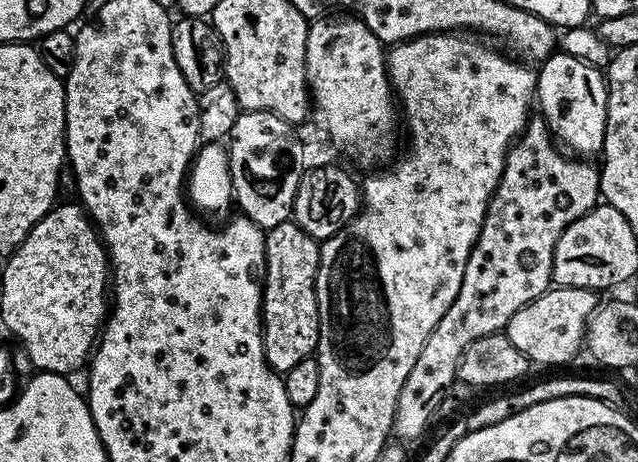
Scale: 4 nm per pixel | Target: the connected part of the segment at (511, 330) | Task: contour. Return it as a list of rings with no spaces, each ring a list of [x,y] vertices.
[[[554,286],[544,291],[536,300],[524,304],[524,308],[520,308],[520,312],[516,312],[512,320],[508,320],[504,333],[531,363],[562,366],[577,356],[578,349],[583,349],[586,323],[599,305],[599,295],[588,288]]]

